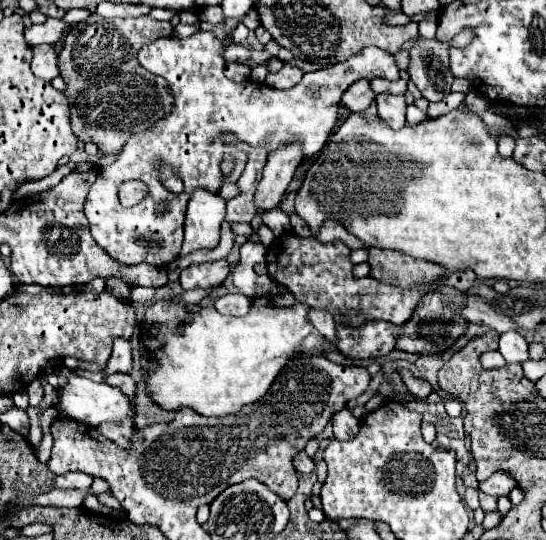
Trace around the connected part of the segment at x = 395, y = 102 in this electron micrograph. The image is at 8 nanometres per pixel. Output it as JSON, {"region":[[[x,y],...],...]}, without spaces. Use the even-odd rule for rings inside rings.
{"region":[[[378,94],[376,96],[378,104],[378,116],[392,128],[398,130],[406,124],[406,100],[404,96],[394,96],[394,94]]]}

